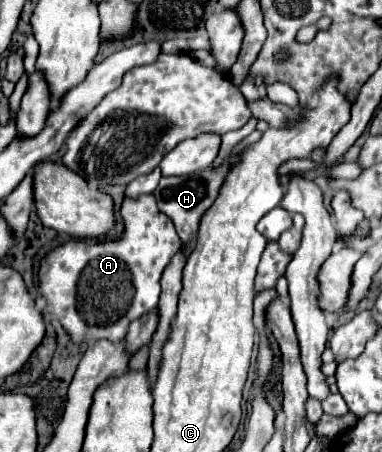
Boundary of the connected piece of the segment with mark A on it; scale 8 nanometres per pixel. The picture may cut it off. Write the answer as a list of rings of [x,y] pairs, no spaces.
[[[152,194],[124,200],[120,206],[124,232],[114,240],[68,240],[52,248],[40,262],[38,282],[48,312],[54,312],[74,344],[110,340],[122,342],[128,324],[158,306],[160,278],[182,242],[170,218],[156,206]]]

